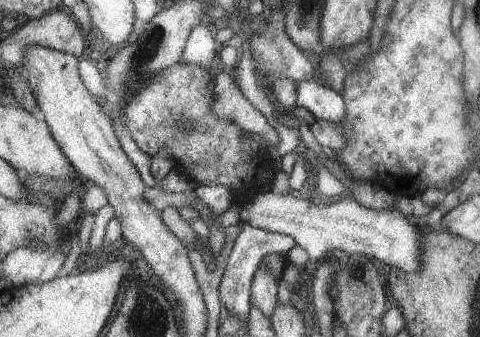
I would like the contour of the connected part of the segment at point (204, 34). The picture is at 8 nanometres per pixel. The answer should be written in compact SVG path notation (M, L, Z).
M196 26L192 34L188 36L188 42L182 52L182 62L208 68L212 70L216 66L216 40L210 26Z

